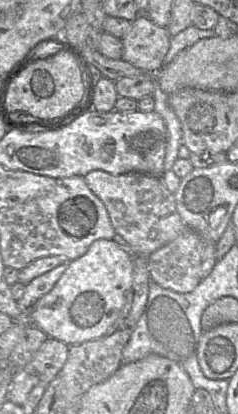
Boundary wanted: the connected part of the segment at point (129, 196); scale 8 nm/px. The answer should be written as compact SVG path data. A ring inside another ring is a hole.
M94 170L84 179L90 190L104 203L116 234L123 238L125 247L134 255L149 256L190 230L177 211L175 195L168 191L162 177L143 173L112 175L106 171Z

